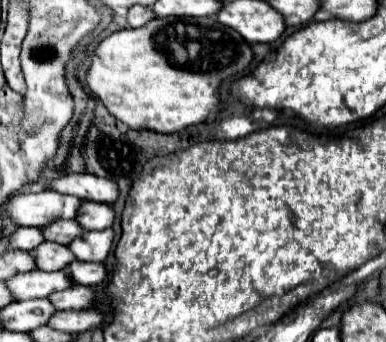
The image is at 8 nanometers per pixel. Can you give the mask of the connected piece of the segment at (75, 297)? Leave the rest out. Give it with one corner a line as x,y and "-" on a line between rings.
71,286
49,296
49,302
55,306
55,310
83,310
93,304
93,296
93,290
87,286

